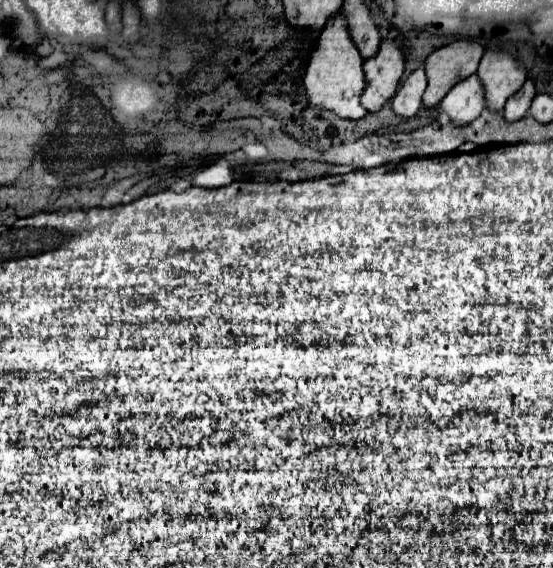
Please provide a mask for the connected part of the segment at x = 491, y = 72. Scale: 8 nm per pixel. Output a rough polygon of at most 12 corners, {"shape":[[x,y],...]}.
{"shape":[[485,50],[477,76],[489,110],[503,110],[527,80],[519,58]]}

